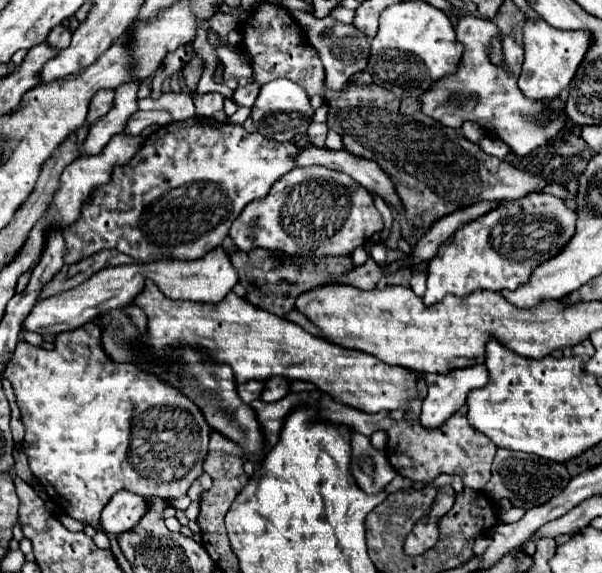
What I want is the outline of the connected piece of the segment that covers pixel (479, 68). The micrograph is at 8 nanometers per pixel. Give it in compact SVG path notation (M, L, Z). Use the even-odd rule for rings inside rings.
M464 16L462 20L458 21L456 36L462 38L462 46L464 46L462 60L454 74L448 74L448 76L436 80L426 92L422 92L422 96L420 96L422 112L450 128L460 128L462 122L472 120L472 122L480 124L484 130L488 130L490 136L496 136L502 142L506 142L518 156L526 156L532 150L536 150L538 146L544 146L550 138L554 138L560 132L560 128L564 126L564 118L556 118L556 116L552 118L552 114L562 104L560 104L560 100L544 104L544 102L530 102L528 98L522 98L522 94L518 92L516 80L520 74L524 50L522 50L522 46L518 46L514 42L514 38L506 36L504 58L506 58L508 68L504 70L500 66L494 66L488 60L486 50L490 46L490 38L496 34L498 34L498 28L490 20L476 18L476 16ZM454 94L466 96L464 108L458 108L456 104L452 104L448 100Z

